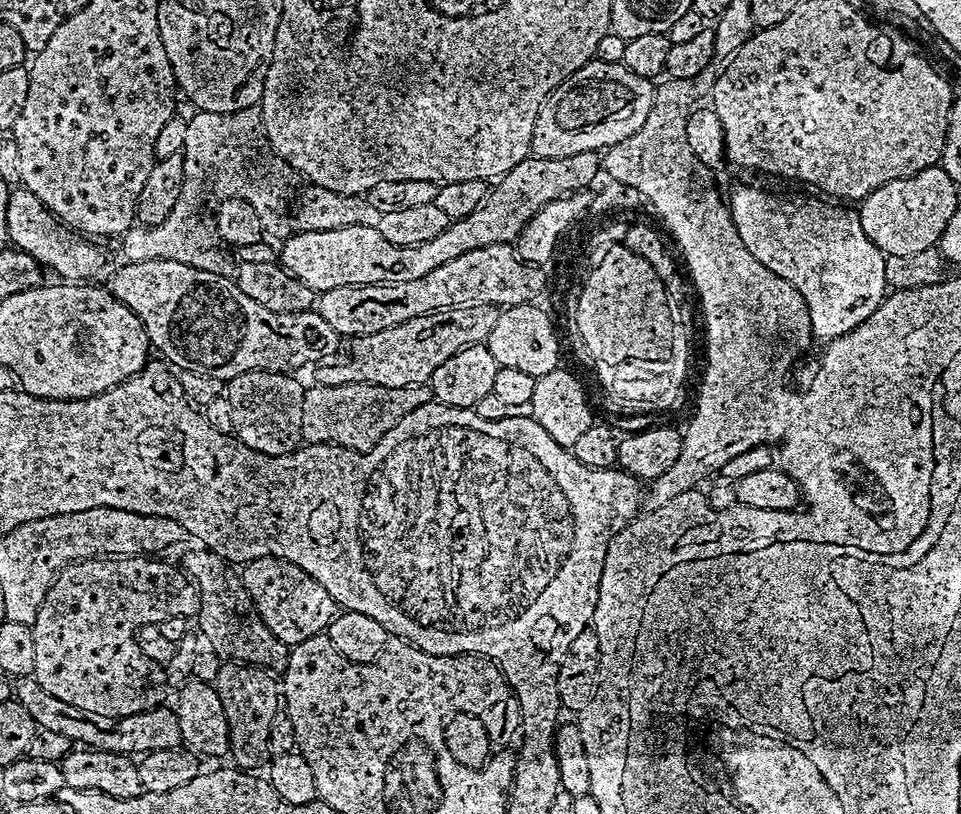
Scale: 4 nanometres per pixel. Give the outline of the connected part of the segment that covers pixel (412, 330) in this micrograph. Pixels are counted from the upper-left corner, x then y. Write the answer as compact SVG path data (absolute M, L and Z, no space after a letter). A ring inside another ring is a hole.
M492 304L447 308L410 318L410 322L390 326L390 330L378 330L378 334L353 336L349 343L352 345L348 348L348 357L341 364L325 363L320 366L325 368L317 367L315 383L326 386L373 384L379 388L415 388L427 385L434 370L438 370L446 358L458 354L458 350L463 348L484 344L490 330L494 330L500 313L501 309Z

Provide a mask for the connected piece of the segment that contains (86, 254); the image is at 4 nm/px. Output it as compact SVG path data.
M23 186L13 187L8 193L6 226L11 247L30 254L30 258L38 261L45 270L52 271L53 268L61 281L88 282L100 268L100 252L92 245L95 243L60 223L52 211L44 208L42 202L38 202L38 198Z

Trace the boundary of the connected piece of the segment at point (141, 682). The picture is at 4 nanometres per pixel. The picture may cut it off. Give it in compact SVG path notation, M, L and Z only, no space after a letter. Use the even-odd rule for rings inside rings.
M147 555L126 556L123 558L97 558L95 560L80 560L76 564L69 564L68 567L61 570L56 575L56 581L50 586L50 590L46 594L46 598L42 602L42 606L38 610L36 620L30 625L34 634L34 678L42 686L42 690L46 690L46 694L52 694L54 698L58 698L61 702L66 702L70 706L74 706L78 710L90 713L91 716L129 716L130 714L138 714L145 712L151 708L159 708L165 703L164 688L166 686L165 669L161 665L156 665L148 661L139 646L136 644L137 632L146 625L157 626L166 621L167 618L186 617L191 619L200 611L200 596L197 594L196 585L192 583L188 577L183 574L181 569L176 568L172 576L180 585L173 592L159 592L158 584L166 584L169 582L169 575L172 568L168 564L163 564L163 559L149 558ZM144 600L154 601L152 604L144 602ZM104 612L112 612L112 616L116 620L104 620Z

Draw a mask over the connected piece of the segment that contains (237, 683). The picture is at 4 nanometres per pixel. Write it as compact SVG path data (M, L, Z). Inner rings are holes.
M224 662L214 683L218 698L222 698L222 710L226 710L226 722L230 730L230 760L241 770L256 770L270 756L270 722L274 722L277 712L282 708L282 692L277 681L276 684L272 681L272 676L271 671L251 664Z

